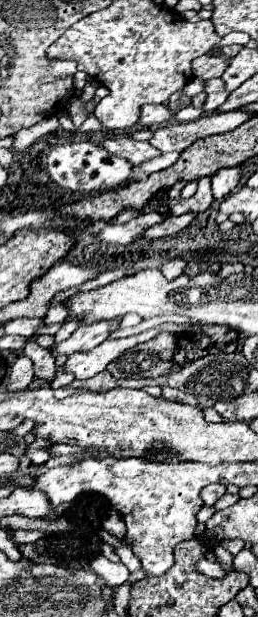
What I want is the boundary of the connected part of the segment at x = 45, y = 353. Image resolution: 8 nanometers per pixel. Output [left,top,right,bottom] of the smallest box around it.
[24,335,56,381]

